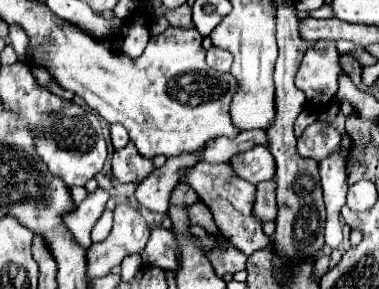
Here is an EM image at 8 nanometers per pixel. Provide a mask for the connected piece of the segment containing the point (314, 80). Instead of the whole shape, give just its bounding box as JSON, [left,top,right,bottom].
[296,40,340,105]

